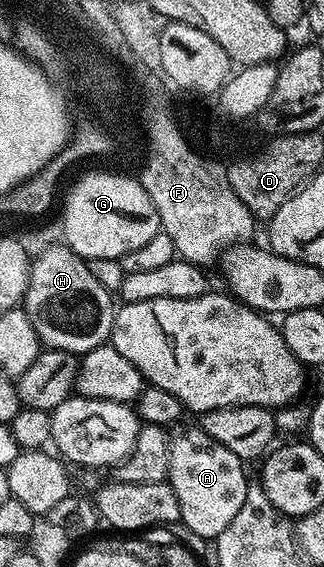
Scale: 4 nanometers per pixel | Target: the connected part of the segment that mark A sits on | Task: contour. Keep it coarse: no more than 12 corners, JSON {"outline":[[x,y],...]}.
{"outline":[[199,427],[171,434],[180,521],[215,539],[238,515],[245,462]]}

